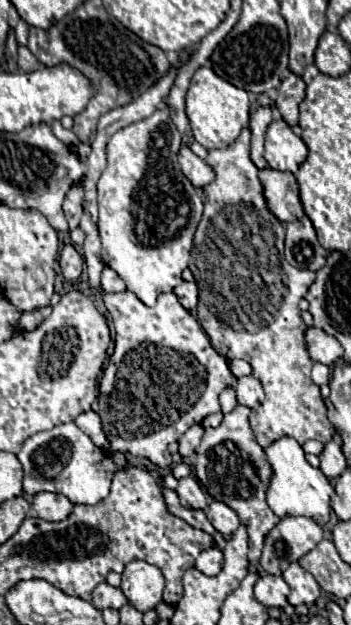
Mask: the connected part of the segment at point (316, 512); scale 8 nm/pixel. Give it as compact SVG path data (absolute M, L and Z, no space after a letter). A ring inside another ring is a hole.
M280 438L274 444L266 448L268 462L272 464L272 480L268 488L268 506L274 510L276 516L306 516L324 526L330 518L330 494L334 492L328 478L322 474L320 468L312 468L306 458L300 444L292 438Z

